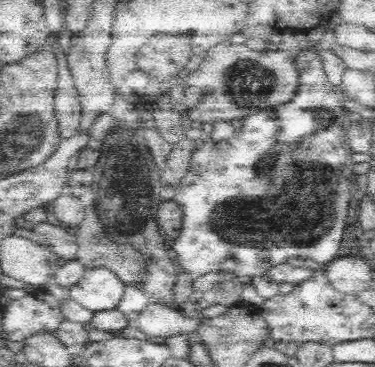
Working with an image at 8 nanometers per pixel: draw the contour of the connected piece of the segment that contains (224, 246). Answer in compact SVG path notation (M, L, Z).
M320 22L302 32L305 34L305 45L298 45L291 56L299 76L293 97L275 109L260 110L245 118L241 132L235 133L231 139L205 143L193 153L189 172L174 187L172 199L180 205L183 219L172 251L175 253L175 261L189 274L193 274L193 279L219 272L253 278L272 267L288 263L289 259L311 259L324 266L336 257L345 229L349 191L353 185L353 181L344 173L344 167L350 163L352 154L347 146L346 129L343 129L346 127L345 117L333 119L327 127L315 131L309 137L303 137L303 141L297 145L285 147L285 143L299 141L299 137L295 133L282 132L282 129L287 129L283 127L283 117L294 119L299 125L299 111L321 111L323 115L329 111L341 111L342 100L337 99L337 86L329 81L319 55L324 49L321 42L327 32L325 24Z

